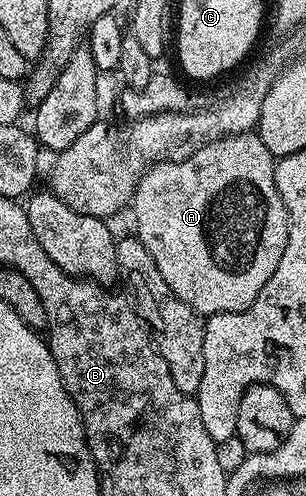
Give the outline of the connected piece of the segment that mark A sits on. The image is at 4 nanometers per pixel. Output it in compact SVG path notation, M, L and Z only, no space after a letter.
M256 131L247 133L232 133L230 137L220 137L218 141L208 141L205 145L194 148L194 153L190 157L185 157L182 161L173 161L177 159L166 159L150 165L145 170L145 174L139 179L137 190L133 193L131 210L133 209L133 221L137 224L135 235L151 251L155 259L155 267L159 267L159 275L167 279L167 287L187 303L197 313L204 315L206 318L214 317L216 313L238 313L251 303L263 291L263 283L275 275L275 267L279 267L279 259L283 259L283 251L287 247L287 235L289 234L289 220L287 219L287 207L283 207L283 199L275 187L275 171L273 166L275 159L267 147L263 147L263 139L259 139Z

